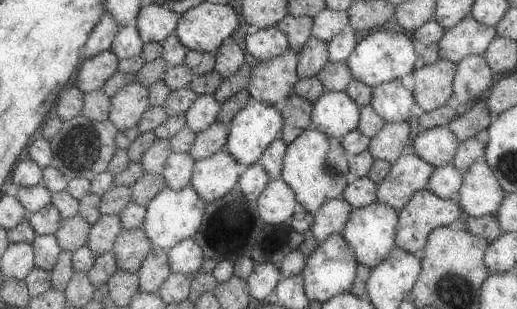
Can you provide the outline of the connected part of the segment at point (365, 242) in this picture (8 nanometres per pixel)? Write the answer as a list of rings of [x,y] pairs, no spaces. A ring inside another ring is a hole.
[[[373,201],[367,206],[352,209],[340,235],[353,251],[356,263],[373,268],[391,252],[398,213],[386,204]]]

